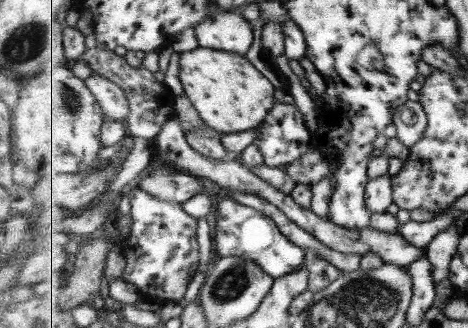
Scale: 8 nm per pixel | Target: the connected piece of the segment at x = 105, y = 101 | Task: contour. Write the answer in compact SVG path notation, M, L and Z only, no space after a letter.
M96 73L84 82L103 107L105 116L125 121L131 112L131 103L119 84Z

